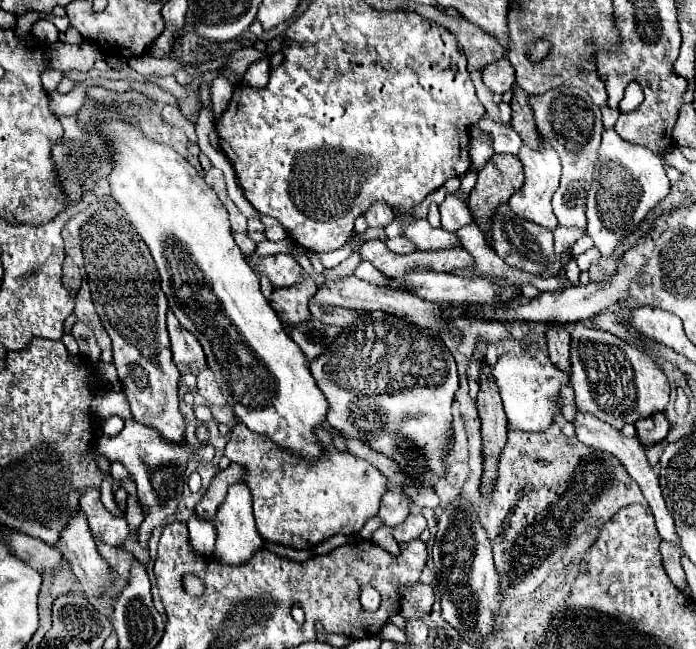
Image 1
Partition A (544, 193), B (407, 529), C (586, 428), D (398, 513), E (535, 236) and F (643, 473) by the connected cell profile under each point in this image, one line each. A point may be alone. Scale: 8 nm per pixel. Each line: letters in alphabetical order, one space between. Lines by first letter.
A
B
C F
D
E

